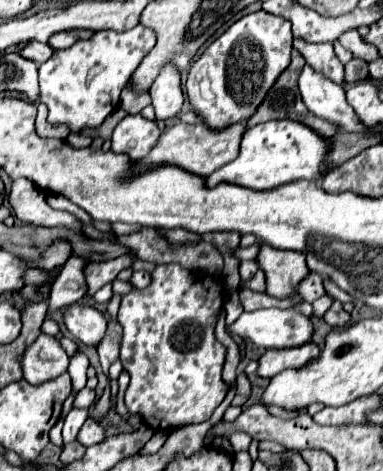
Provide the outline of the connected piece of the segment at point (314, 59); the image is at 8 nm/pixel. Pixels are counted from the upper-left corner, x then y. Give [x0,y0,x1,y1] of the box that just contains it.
[294,40,344,84]

